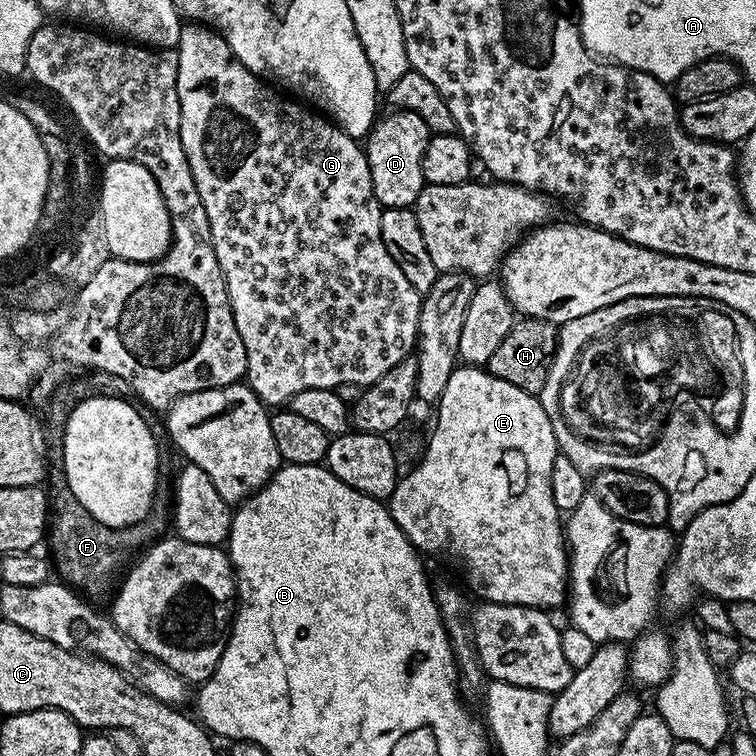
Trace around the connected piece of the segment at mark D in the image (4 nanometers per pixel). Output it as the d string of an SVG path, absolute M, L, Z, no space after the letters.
M392 110L389 113L389 116L381 115L377 119L372 126L371 132L366 137L370 178L374 186L374 194L381 206L384 208L412 208L415 205L418 194L425 185L424 175L422 174L422 154L428 145L430 129L426 126L426 122L422 122L422 118L418 118L418 114L413 112Z

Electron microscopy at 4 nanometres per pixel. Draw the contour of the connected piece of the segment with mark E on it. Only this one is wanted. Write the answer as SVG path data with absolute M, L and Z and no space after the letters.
M480 366L456 367L454 374L450 374L450 382L446 382L446 390L442 390L436 410L436 429L433 430L432 437L427 437L426 447L413 467L417 468L405 476L403 473L397 479L396 489L387 497L386 503L394 522L398 522L408 541L421 553L445 552L464 571L469 586L480 595L478 597L481 601L545 610L558 607L563 602L564 595L566 600L570 592L570 552L566 547L566 528L562 523L562 513L554 506L554 494L550 494L550 470L558 451L546 410L533 393L518 390L518 386L510 386L510 382L494 378Z

